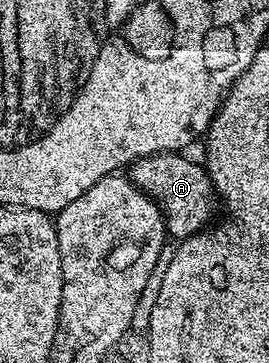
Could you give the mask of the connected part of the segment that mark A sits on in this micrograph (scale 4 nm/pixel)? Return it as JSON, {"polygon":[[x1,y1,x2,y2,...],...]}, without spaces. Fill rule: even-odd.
{"polygon":[[161,151,136,160,128,168,128,178,162,208,166,217,167,232,173,238,175,235,175,240,178,241,203,230,215,218,214,207,216,211,214,186,205,166,201,162,189,163,184,156,185,154,173,151]]}

